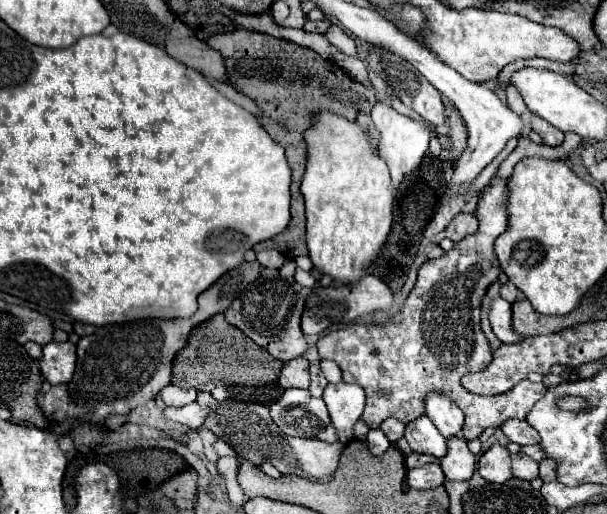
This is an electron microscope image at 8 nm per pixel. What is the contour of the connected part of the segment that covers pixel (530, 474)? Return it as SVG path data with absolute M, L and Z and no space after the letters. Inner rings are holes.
M523 452L511 454L513 460L513 476L519 480L533 480L539 476L539 462L531 460L529 456L525 456Z

